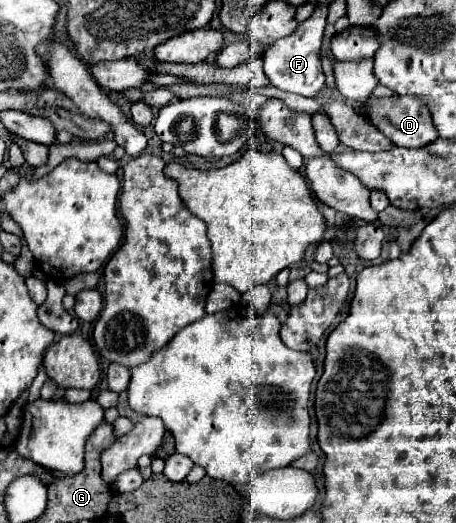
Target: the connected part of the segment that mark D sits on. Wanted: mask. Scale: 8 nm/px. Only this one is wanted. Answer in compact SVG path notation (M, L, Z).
M392 94L384 98L370 96L368 106L366 106L366 118L396 146L418 148L438 138L428 106L422 100L416 100L416 96L400 96L400 94Z

